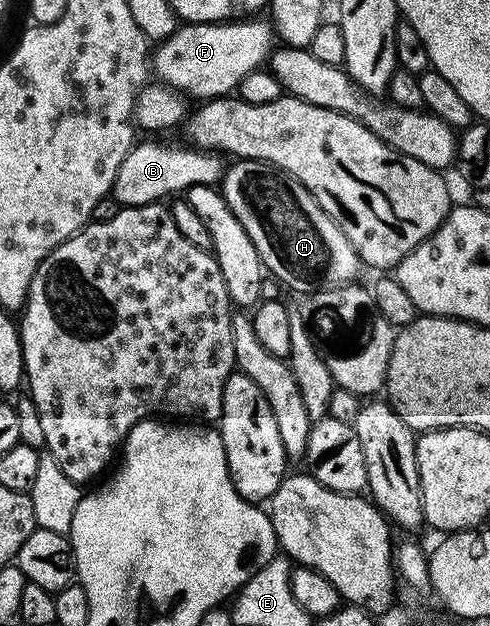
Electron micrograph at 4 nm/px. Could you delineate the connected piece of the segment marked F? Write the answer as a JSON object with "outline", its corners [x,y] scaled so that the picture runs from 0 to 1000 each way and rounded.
{"outline":[[[545,35],[376,37],[314,81],[314,120],[400,161],[465,155],[488,141],[502,117],[524,112],[559,75],[559,51]]]}

